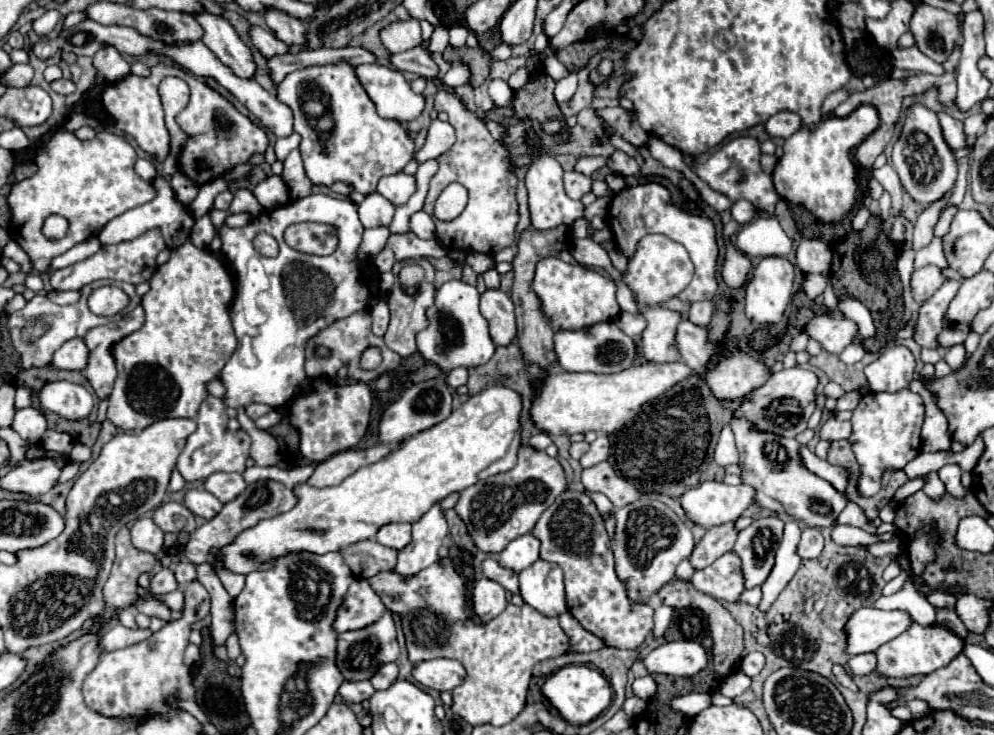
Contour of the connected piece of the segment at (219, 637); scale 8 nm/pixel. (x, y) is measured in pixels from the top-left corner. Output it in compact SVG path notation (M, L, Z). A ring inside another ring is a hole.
M209 564L197 566L197 574L199 574L199 582L207 588L207 592L213 598L213 608L211 608L211 636L213 636L213 646L221 646L221 644L225 644L225 640L235 630L233 598L225 592L223 584L213 574L213 570L211 570Z

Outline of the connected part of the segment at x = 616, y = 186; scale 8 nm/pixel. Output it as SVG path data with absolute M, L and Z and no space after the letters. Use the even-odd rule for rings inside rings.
M611 172L611 174L605 176L605 182L607 182L611 194L617 194L617 192L621 192L621 188L625 188L625 178L621 174Z

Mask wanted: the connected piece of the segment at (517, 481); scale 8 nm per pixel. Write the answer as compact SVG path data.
M519 446L519 462L513 470L479 480L459 494L455 512L467 524L467 532L475 546L487 554L499 554L517 536L529 534L539 516L555 502L567 488L565 472L557 458L547 456L543 450Z

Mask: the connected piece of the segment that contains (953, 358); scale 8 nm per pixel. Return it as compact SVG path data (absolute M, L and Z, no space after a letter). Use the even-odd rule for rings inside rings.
M957 344L957 346L951 346L949 350L945 350L945 360L947 360L947 364L953 368L953 370L957 370L961 364L963 364L963 360L965 360L965 346L963 344Z

